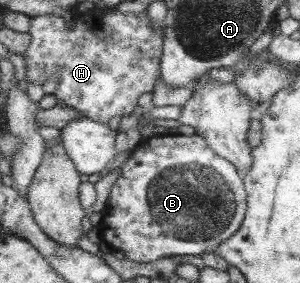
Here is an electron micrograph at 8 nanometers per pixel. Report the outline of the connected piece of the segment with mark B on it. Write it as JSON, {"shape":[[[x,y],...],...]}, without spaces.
{"shape":[[[168,134],[163,136],[152,136],[148,139],[143,138],[139,140],[136,146],[131,150],[123,167],[120,168],[118,172],[118,177],[109,189],[106,204],[102,212],[103,216],[101,216],[96,228],[97,233],[99,233],[98,240],[105,242],[110,249],[123,252],[125,259],[136,263],[150,263],[167,256],[201,256],[203,253],[213,252],[215,247],[223,243],[224,240],[231,238],[231,236],[239,230],[240,224],[244,220],[244,212],[245,192],[243,192],[241,178],[239,178],[237,172],[235,172],[235,165],[233,165],[231,161],[225,160],[224,157],[213,152],[212,148],[203,137],[196,135],[182,136],[178,134]]]}

